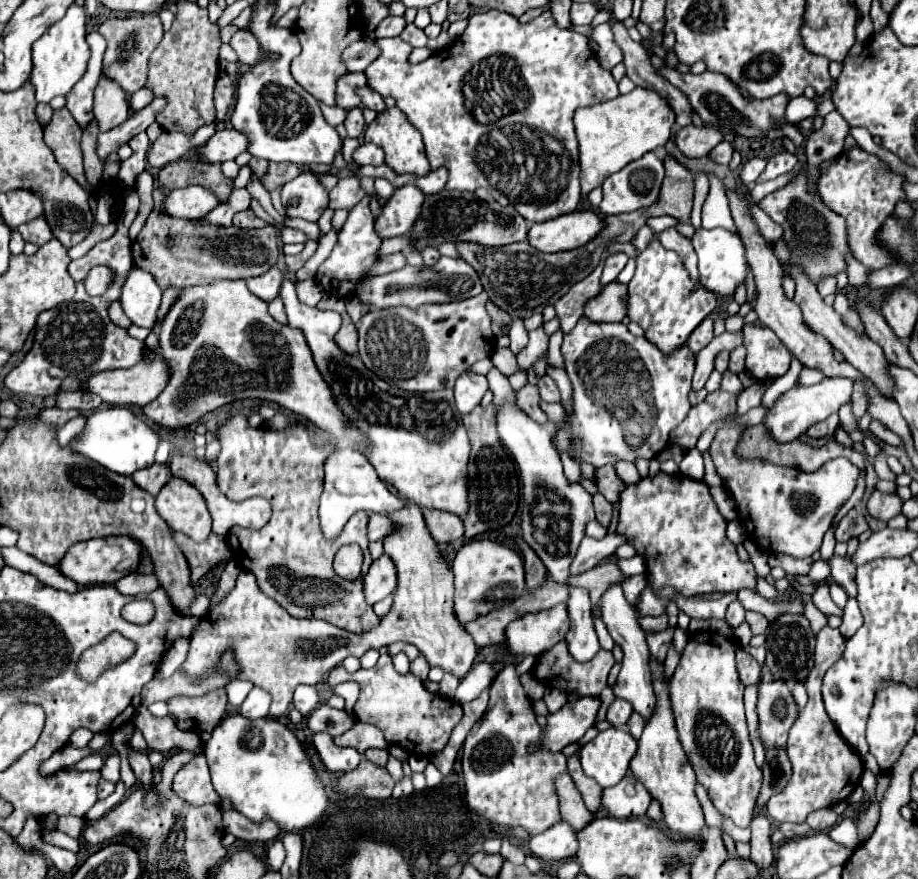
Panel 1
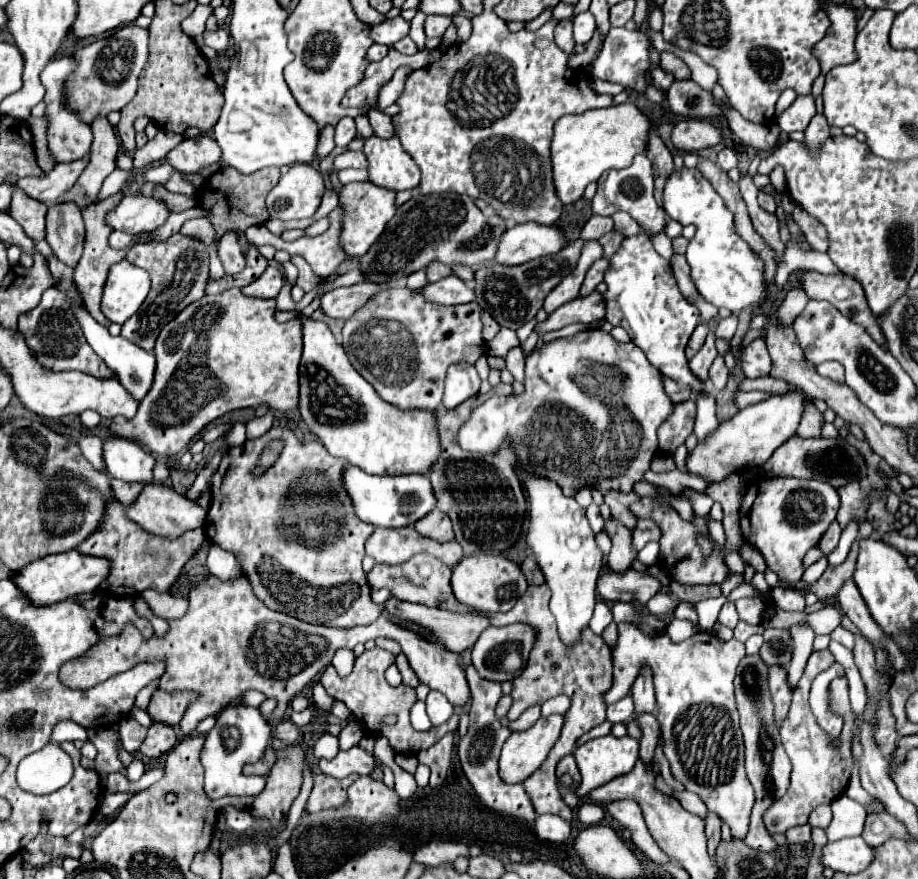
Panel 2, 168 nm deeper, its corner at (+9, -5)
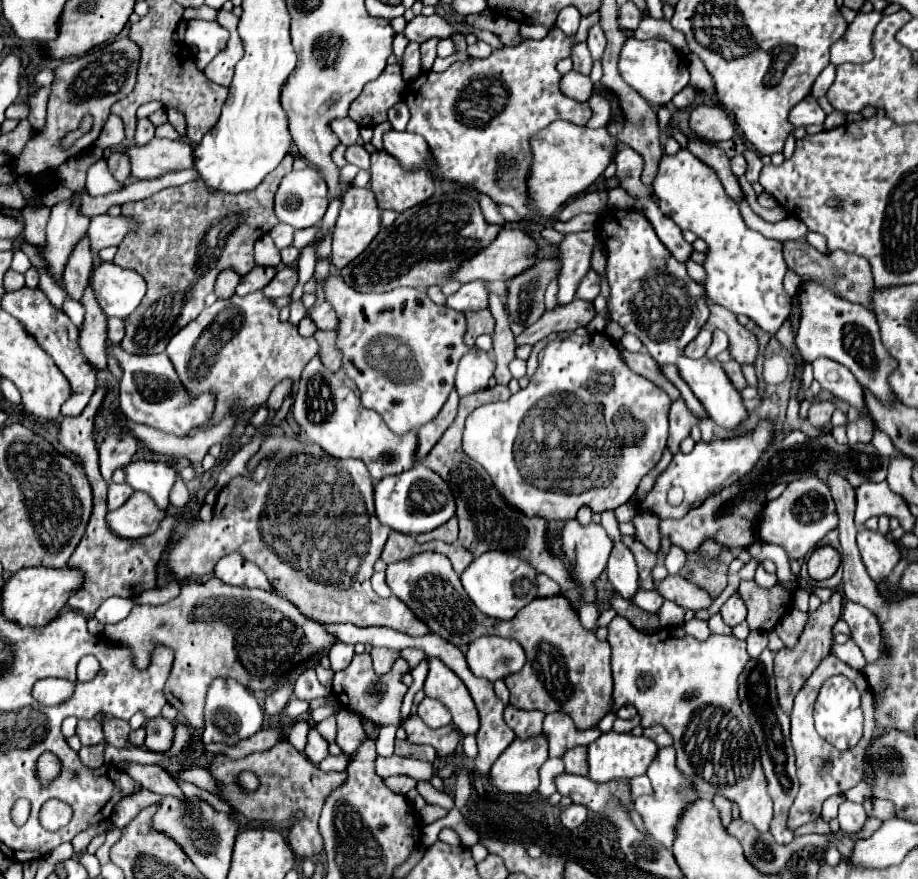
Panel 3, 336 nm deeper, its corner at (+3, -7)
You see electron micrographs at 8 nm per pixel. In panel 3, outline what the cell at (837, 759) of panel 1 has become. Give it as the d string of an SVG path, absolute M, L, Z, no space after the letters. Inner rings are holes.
M834 654L826 656L820 666L814 670L814 674L806 680L806 684L802 686L802 690L796 694L794 700L794 710L790 714L792 718L792 726L790 726L790 738L792 738L792 746L794 746L794 754L796 754L796 766L798 766L798 780L800 780L800 792L790 808L788 814L788 830L796 830L798 826L812 822L816 818L820 818L822 812L822 804L826 798L834 796L834 794L844 794L846 790L850 790L852 786L856 786L862 778L864 778L864 770L862 770L862 756L864 756L864 748L868 744L870 734L864 734L860 744L856 744L854 748L846 750L846 752L838 752L834 750L830 744L826 744L814 730L814 720L812 720L812 710L814 710L814 702L816 702L816 694L822 686L822 682L828 676L834 674L844 674L850 682L854 682L854 686L858 688L860 696L862 696L862 710L864 710L864 720L868 724L874 724L874 708L872 708L872 690L868 686L868 682L864 680L864 674L860 670L850 668L848 664L844 664L842 660L838 660Z

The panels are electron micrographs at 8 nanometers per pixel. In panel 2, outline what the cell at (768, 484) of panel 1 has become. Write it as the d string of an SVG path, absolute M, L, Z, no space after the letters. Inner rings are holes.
M798 478L752 480L740 508L742 534L748 544L762 552L766 566L774 570L782 582L798 582L804 572L804 554L818 544L820 536L836 520L838 506L838 492L826 482Z

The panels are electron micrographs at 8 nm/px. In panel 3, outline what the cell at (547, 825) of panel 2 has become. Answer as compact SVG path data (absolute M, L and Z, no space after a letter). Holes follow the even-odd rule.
M572 804L566 810L562 810L562 814L560 814L560 826L564 830L572 832L572 830L576 830L586 820L586 816L588 816L588 808Z

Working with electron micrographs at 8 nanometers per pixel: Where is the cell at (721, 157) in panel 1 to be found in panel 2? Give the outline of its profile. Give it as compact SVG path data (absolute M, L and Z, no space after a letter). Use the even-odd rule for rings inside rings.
M724 148L720 154L718 154L718 166L722 168L722 170L732 170L732 168L736 168L738 166L738 158L736 158L736 152L734 150L730 150L730 148Z

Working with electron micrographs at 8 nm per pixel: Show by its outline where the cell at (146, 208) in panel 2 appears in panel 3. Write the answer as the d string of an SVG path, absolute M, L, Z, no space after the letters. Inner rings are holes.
M122 214L94 216L88 226L94 256L106 246L118 246L128 234L134 234L134 232L138 232L138 222L132 220L132 216L122 216Z

